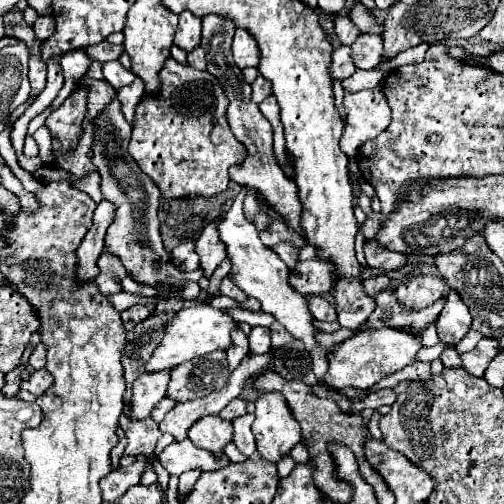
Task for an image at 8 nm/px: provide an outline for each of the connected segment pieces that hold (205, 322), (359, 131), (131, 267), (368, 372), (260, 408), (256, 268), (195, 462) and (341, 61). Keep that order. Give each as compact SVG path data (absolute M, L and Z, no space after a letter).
M195 301L187 307L183 307L175 319L167 325L165 335L161 339L161 345L153 351L149 363L145 365L145 371L163 371L163 369L171 369L177 367L193 357L201 357L207 355L211 351L217 349L229 349L233 339L231 333L239 329L239 323L231 317L231 313L227 309L215 309L209 303L203 301Z
M379 87L345 93L343 107L347 109L347 119L341 135L341 149L347 157L355 157L365 139L373 139L389 127L391 109Z
M117 95L111 99L109 105L105 105L105 109L99 113L95 121L97 123L95 123L91 161L97 167L97 173L101 175L103 197L115 205L115 217L105 235L107 249L117 257L121 257L125 269L139 283L151 287L157 285L157 281L177 283L181 279L181 273L167 263L169 253L165 251L159 235L159 219L157 219L159 187L139 169L139 165L127 151L131 139L131 125L125 121L125 115L121 111L121 101Z
M383 327L383 329L375 329L375 331L355 333L355 337L343 341L337 347L337 353L333 353L333 357L329 357L329 371L323 377L323 381L327 385L331 385L331 389L343 389L343 387L369 389L379 379L415 363L417 351L421 347L423 347L421 335L417 335L413 331L405 331L405 329Z
M261 393L255 399L253 435L261 457L275 463L301 441L301 427L281 393Z
M241 187L239 195L233 201L233 207L223 215L223 221L219 223L219 233L221 233L221 241L227 245L227 255L231 257L231 277L237 283L237 287L247 293L249 297L255 297L261 303L261 311L273 315L295 339L303 341L307 351L313 351L319 343L317 343L317 333L321 333L315 327L315 317L309 313L307 309L307 301L301 293L297 293L297 289L289 283L289 269L287 265L279 259L279 255L265 247L261 243L259 231L255 229L255 225L251 221L245 219L243 215L243 201L245 201L245 193L247 187Z
M189 439L175 441L161 453L161 465L171 473L171 475L181 475L191 469L199 471L217 471L221 467L231 465L231 459L223 455L213 455L207 449L195 447Z
M341 45L333 51L333 65L329 67L329 73L333 77L339 77L339 79L345 79L345 77L351 77L353 73L357 71L353 59L351 59L351 47L349 45Z

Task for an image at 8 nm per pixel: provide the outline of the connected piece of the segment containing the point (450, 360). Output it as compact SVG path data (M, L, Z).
M449 347L449 349L445 349L445 351L441 353L441 361L443 361L443 365L449 367L449 369L459 369L459 367L461 367L461 357L459 357L459 353L457 353L453 347Z

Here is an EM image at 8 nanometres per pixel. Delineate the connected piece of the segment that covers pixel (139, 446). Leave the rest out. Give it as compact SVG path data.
M123 415L119 425L125 431L125 437L129 439L129 445L125 447L125 455L149 457L153 453L157 441L161 437L157 421L153 421L151 417L143 419L143 421L135 421L135 419L129 419L127 415Z

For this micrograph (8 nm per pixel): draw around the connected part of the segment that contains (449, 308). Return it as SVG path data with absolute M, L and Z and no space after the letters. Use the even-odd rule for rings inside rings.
M451 289L447 295L447 303L437 319L437 333L441 341L455 345L471 327L471 313L465 309L461 297Z

